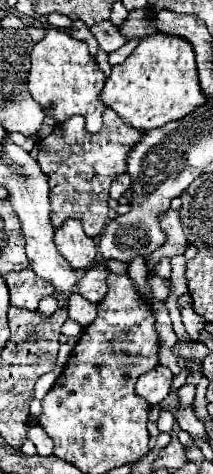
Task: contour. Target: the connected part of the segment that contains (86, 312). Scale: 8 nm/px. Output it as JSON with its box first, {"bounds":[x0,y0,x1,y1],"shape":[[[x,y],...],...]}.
{"bounds":[68,292,98,328],"shape":[[[74,292],[68,300],[68,316],[84,328],[94,322],[96,310],[98,310],[98,306],[94,302],[88,302],[86,298],[82,298],[78,292]]]}

